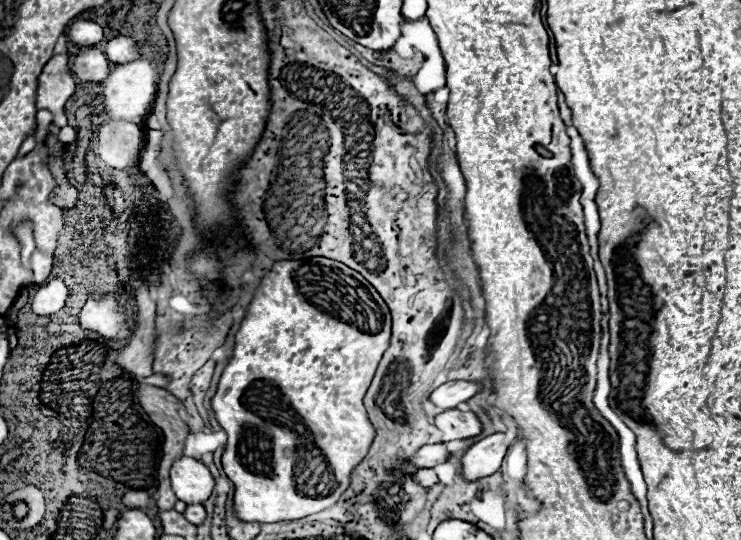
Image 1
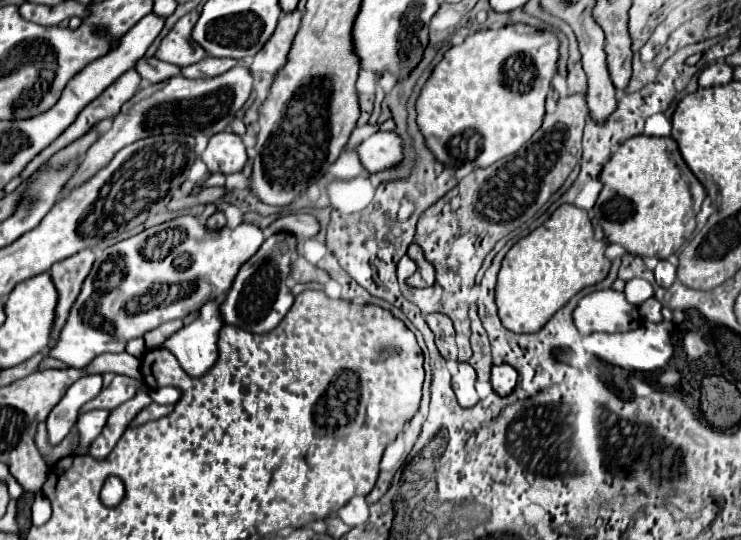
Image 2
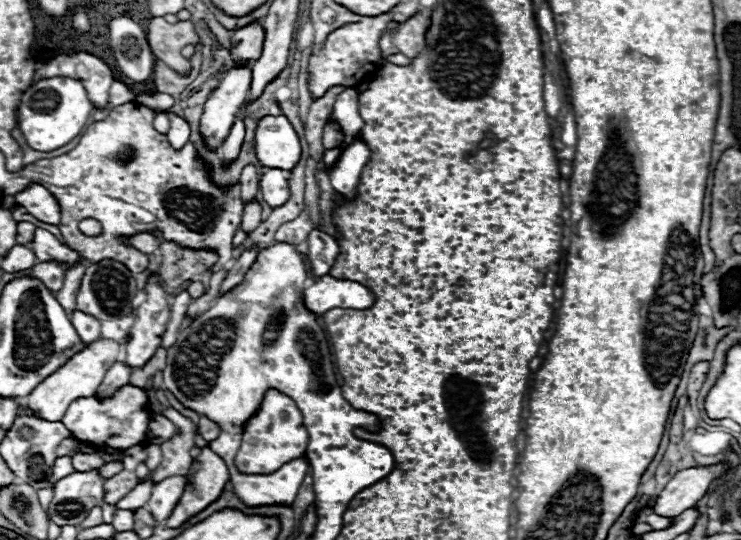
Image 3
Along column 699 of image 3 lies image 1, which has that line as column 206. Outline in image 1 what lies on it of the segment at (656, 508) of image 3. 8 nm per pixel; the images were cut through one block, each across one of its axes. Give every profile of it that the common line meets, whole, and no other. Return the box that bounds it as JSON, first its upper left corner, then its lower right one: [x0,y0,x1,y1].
[170,456,214,504]

